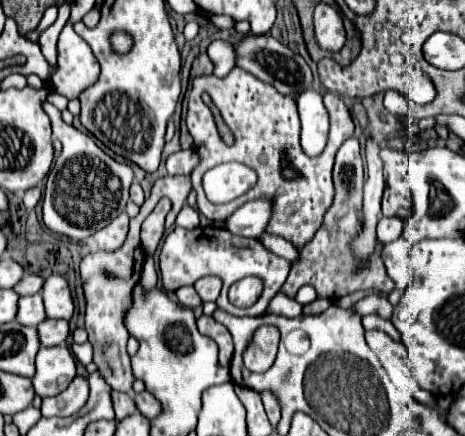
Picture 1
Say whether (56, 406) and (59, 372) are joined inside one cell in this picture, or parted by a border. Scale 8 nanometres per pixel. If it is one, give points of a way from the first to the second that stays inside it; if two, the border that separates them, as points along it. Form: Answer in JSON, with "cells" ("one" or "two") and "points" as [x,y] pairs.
{"cells":"two","points":[[43,399],[57,396],[60,392],[66,390],[70,382],[77,376]]}

